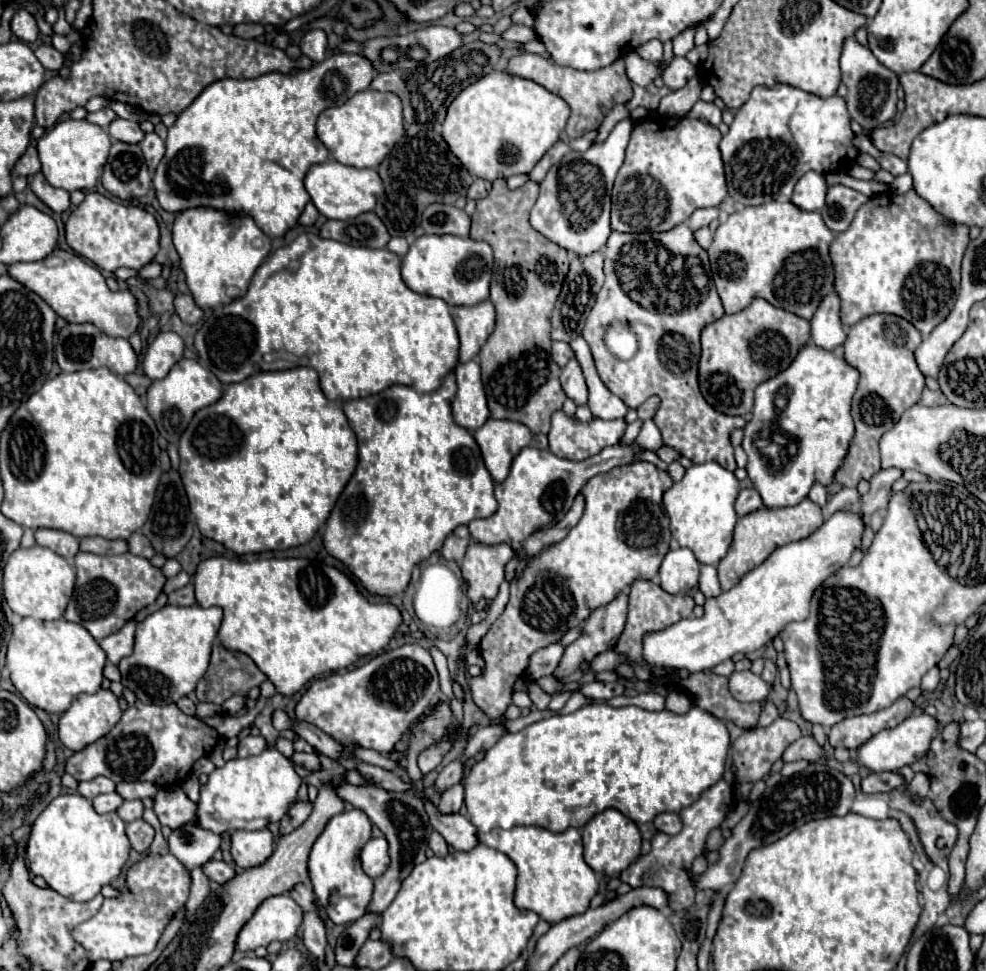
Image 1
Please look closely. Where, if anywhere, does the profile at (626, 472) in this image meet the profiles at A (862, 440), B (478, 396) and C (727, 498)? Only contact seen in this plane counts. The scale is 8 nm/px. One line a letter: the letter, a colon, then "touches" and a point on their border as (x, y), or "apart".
A: apart
B: apart
C: touches (665, 512)

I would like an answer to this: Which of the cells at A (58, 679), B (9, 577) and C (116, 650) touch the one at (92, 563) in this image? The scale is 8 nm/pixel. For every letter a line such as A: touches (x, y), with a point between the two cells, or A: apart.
A: touches (82, 626)
B: touches (73, 589)
C: touches (116, 631)

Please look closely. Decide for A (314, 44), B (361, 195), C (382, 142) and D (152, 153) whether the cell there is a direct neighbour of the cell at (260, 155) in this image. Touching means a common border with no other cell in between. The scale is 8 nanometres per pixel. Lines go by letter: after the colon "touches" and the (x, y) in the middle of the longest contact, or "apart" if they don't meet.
A: touches (322, 59)
B: touches (305, 176)
C: touches (324, 110)
D: touches (161, 158)

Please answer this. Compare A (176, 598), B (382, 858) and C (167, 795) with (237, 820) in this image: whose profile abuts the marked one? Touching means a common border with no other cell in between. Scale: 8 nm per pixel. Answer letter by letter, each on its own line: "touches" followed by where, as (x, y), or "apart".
A: apart
B: apart
C: touches (196, 813)

